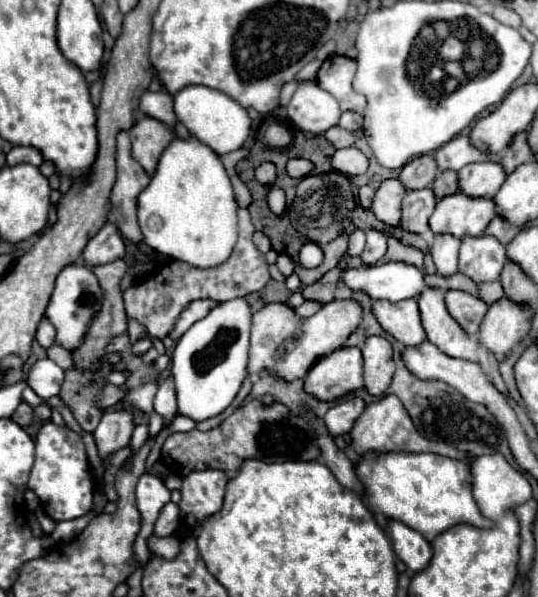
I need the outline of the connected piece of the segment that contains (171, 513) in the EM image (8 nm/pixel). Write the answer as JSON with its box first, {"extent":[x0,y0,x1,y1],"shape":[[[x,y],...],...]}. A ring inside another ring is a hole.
{"extent":[154,502,180,536],"shape":[[[168,502],[162,512],[160,518],[156,522],[154,534],[156,536],[172,536],[176,530],[180,528],[180,516],[178,516],[178,506],[174,502]]]}

